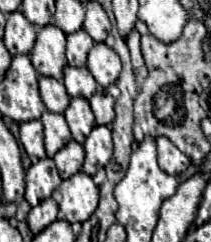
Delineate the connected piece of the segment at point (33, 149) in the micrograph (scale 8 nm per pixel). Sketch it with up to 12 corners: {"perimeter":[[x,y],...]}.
{"perimeter":[[41,120],[21,124],[21,144],[31,158],[45,158]]}

